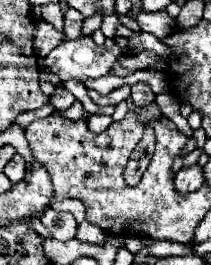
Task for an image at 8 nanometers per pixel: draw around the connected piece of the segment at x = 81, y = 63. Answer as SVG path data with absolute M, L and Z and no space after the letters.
M92 37L80 39L66 39L62 45L52 49L44 59L42 65L60 77L60 83L68 79L86 81L98 79L112 69L112 63L120 57L120 47L114 45L112 49L98 47Z

